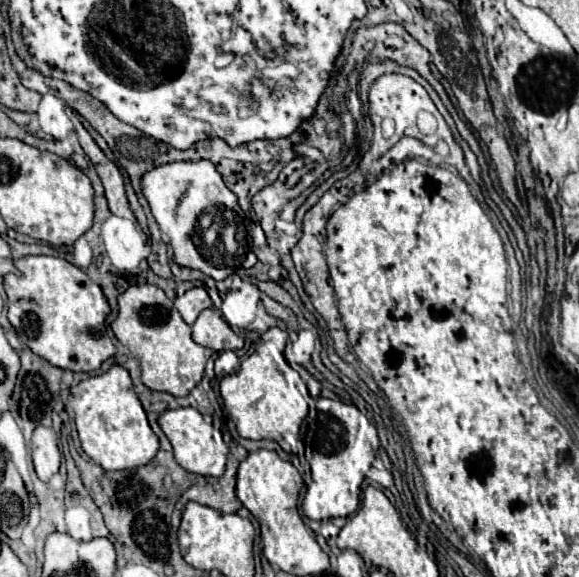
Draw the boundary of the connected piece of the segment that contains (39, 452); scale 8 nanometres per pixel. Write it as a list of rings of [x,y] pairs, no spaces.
[[[37,427],[33,431],[33,465],[37,471],[37,477],[41,481],[49,481],[51,475],[59,471],[61,465],[61,451],[55,445],[55,431],[51,427]]]

